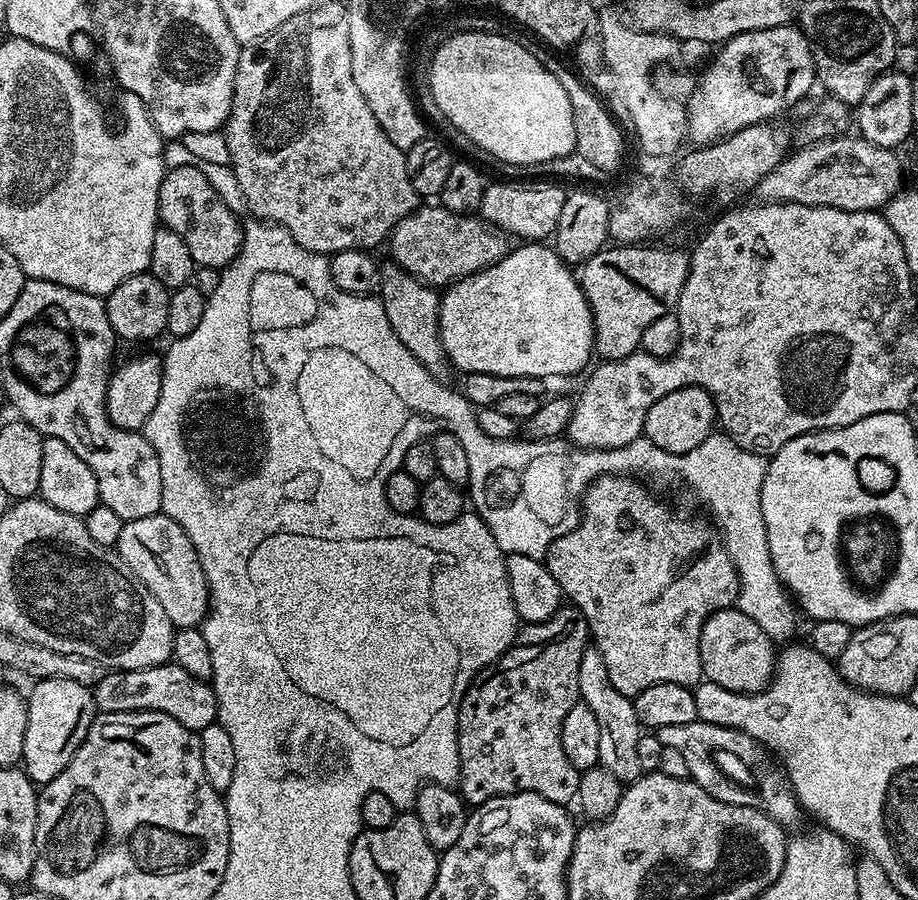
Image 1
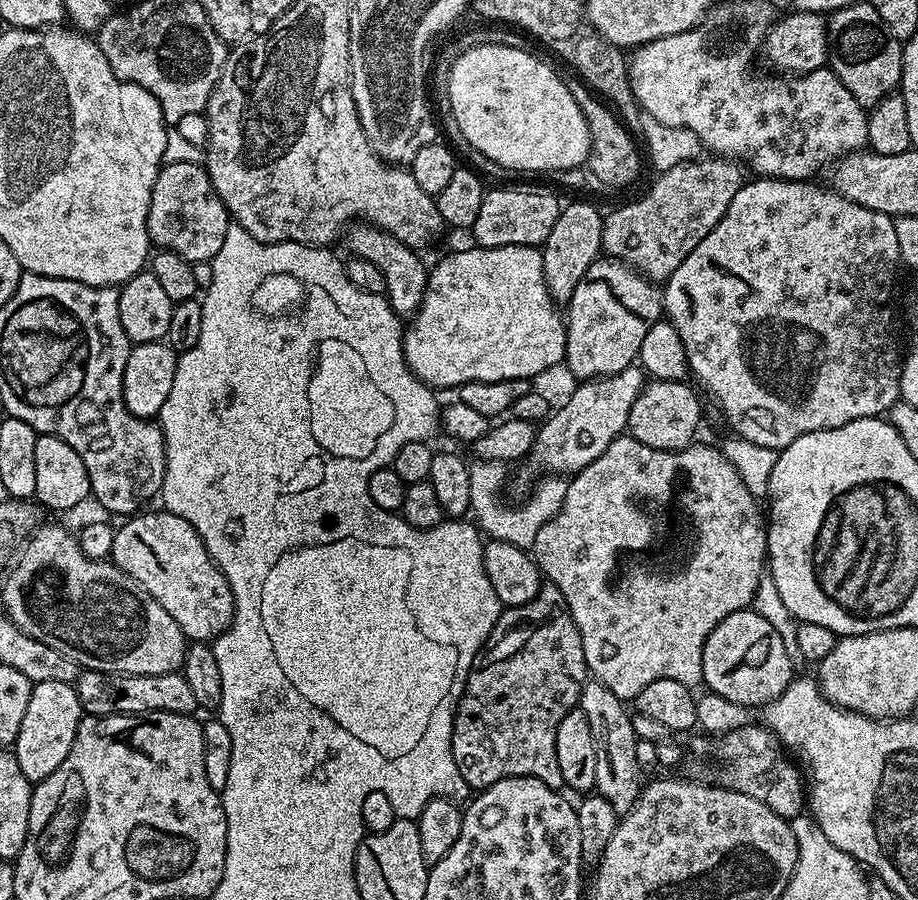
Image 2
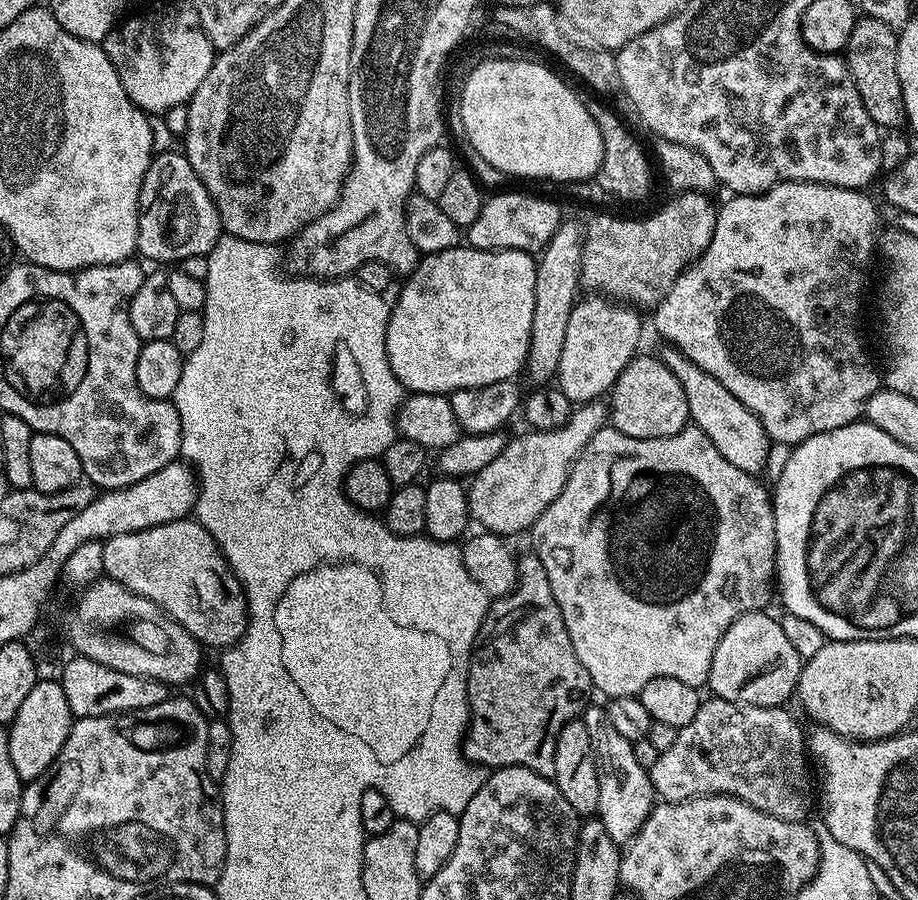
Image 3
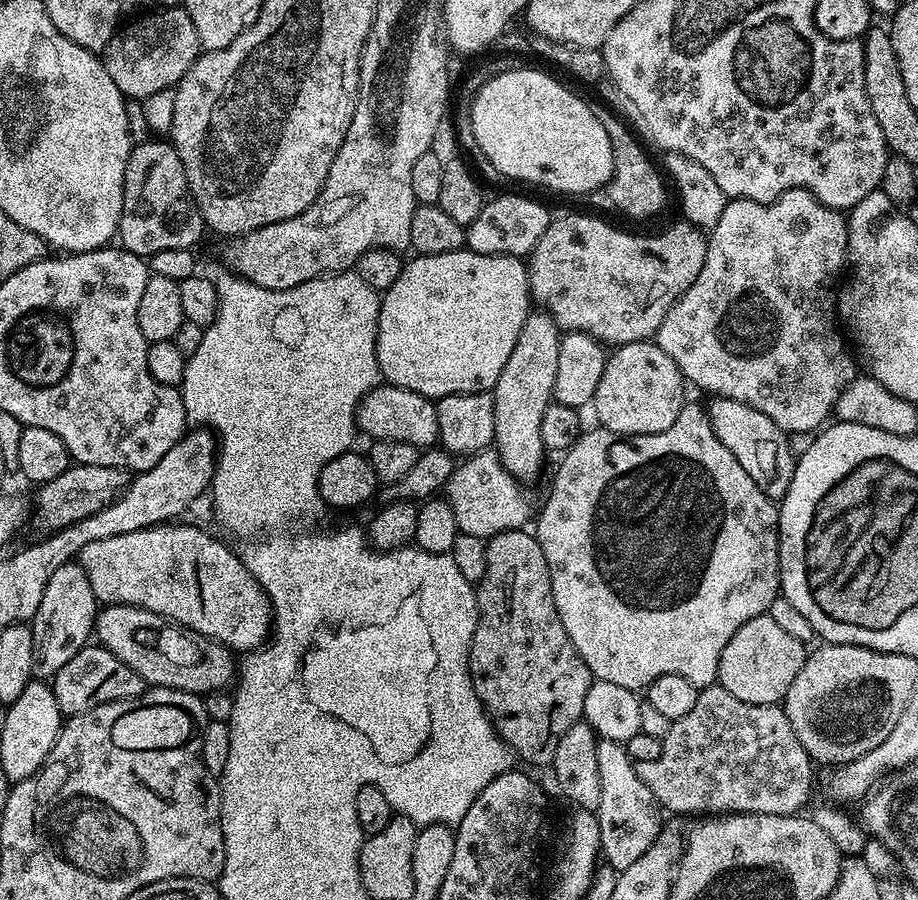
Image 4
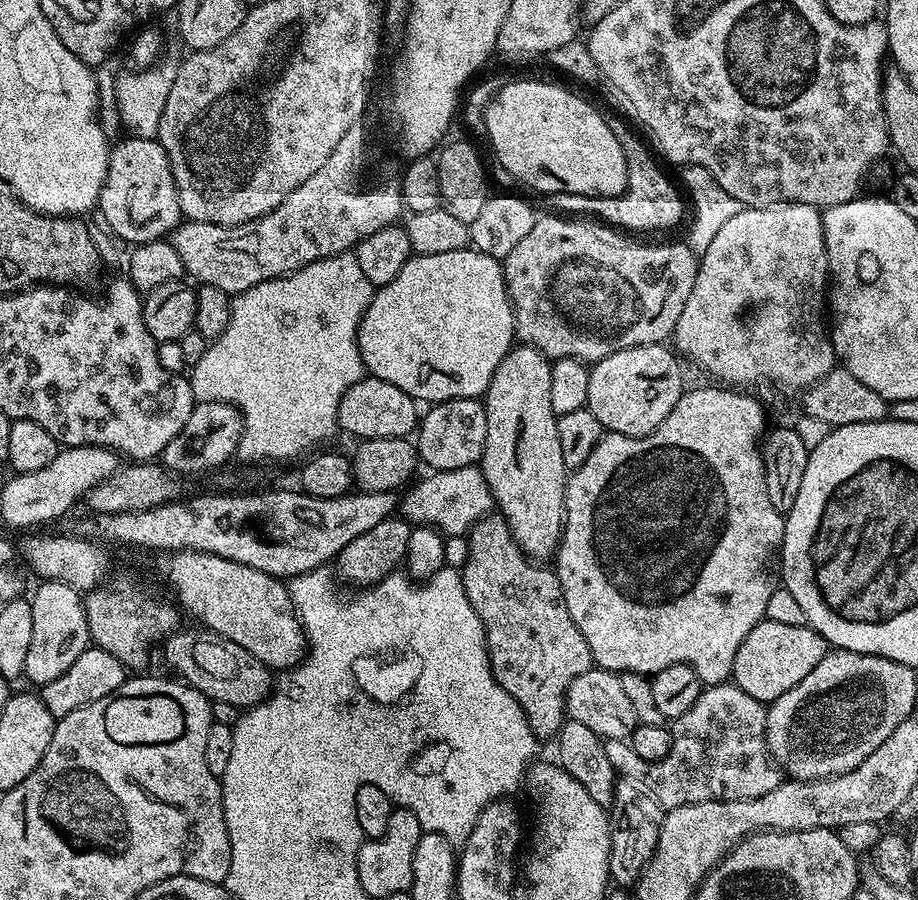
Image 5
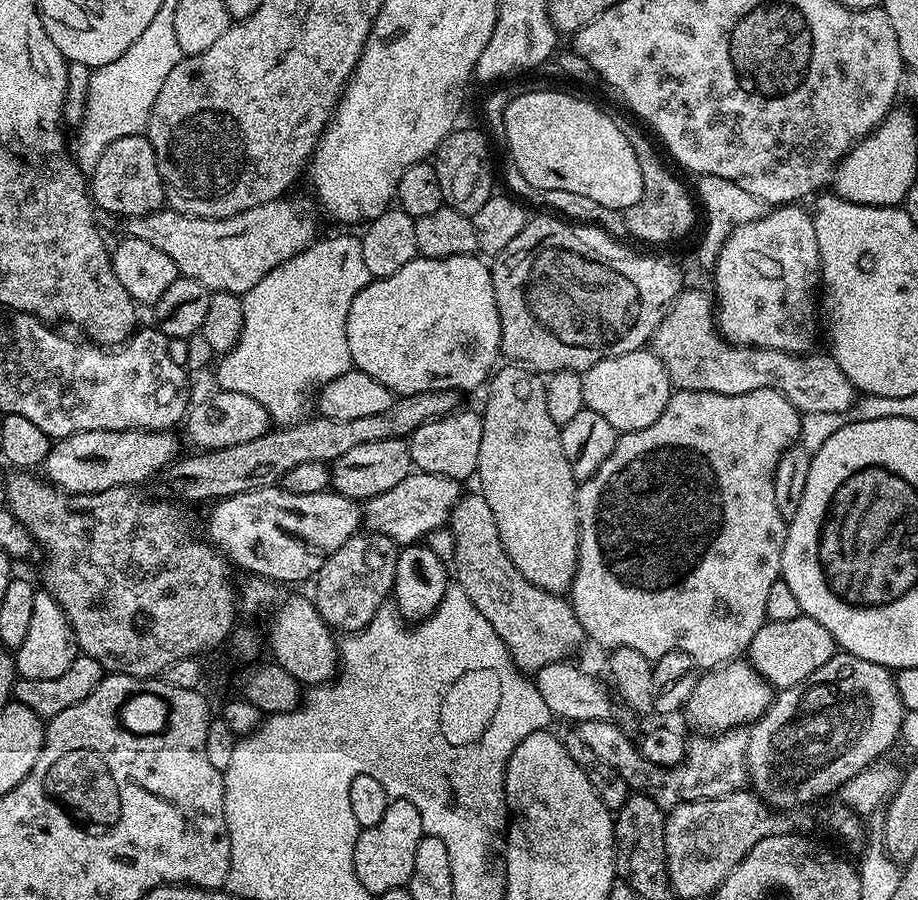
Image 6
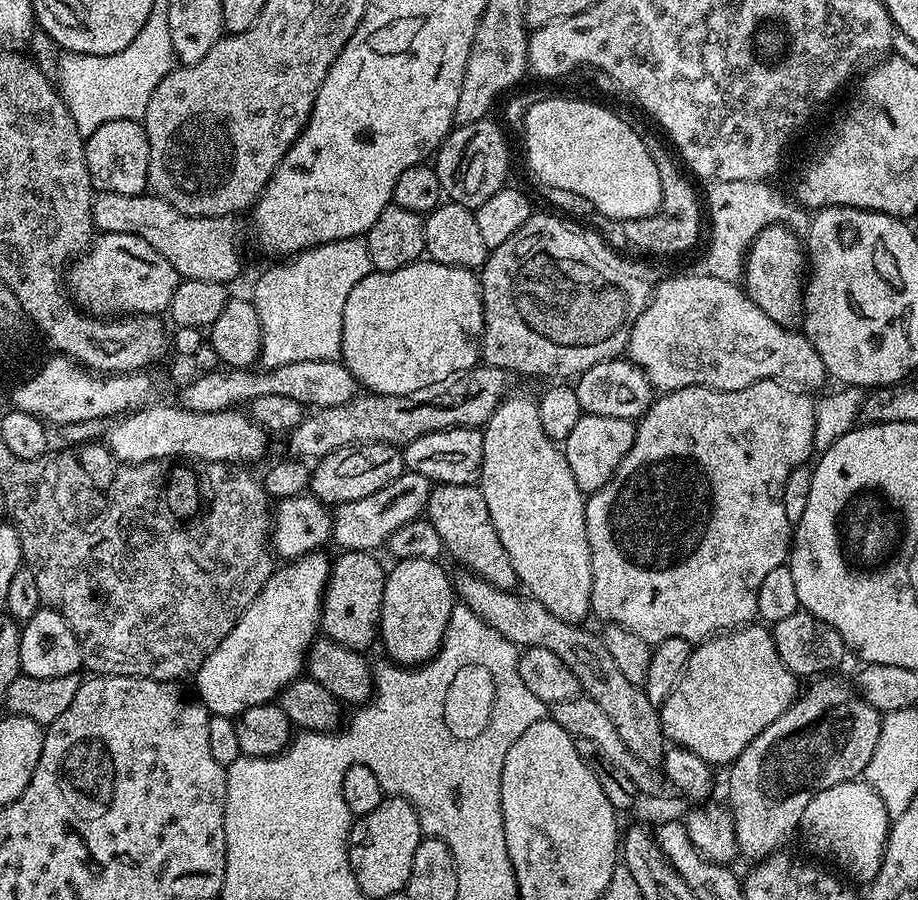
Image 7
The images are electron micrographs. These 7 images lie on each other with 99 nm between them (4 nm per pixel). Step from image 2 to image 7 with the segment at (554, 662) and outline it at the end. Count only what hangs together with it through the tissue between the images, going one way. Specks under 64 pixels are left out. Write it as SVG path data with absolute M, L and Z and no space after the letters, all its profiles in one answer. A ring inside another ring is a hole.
M437 484L429 491L428 507L426 509L426 518L434 526L434 530L438 530L438 538L442 538L444 543L444 551L450 557L453 556L458 563L461 564L461 569L467 570L471 575L480 576L486 582L490 582L495 588L506 588L509 590L517 587L518 581L514 574L514 566L510 566L510 554L506 554L506 549L502 547L502 542L498 542L498 530L494 530L494 522L490 522L490 510L486 510L486 498L482 498L479 487L476 484Z

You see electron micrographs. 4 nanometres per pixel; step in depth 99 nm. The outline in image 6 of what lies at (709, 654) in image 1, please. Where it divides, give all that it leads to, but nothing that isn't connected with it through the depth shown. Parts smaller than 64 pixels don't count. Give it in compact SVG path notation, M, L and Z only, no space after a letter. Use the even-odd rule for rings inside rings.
M802 614L798 618L790 618L790 622L768 620L758 634L754 634L746 656L763 680L768 681L773 689L783 690L810 678L810 674L814 674L818 666L826 666L837 651L838 645L830 630L826 630L822 622L814 622L814 618Z

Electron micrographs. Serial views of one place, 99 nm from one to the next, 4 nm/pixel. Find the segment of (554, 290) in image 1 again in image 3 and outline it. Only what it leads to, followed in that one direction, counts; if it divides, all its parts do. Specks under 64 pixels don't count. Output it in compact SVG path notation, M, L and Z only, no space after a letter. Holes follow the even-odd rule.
M457 246L450 250L427 253L417 263L416 269L403 281L404 289L400 292L396 304L391 305L388 313L386 330L386 354L398 382L404 385L409 393L425 392L426 394L451 394L463 388L481 388L494 382L513 379L516 371L525 367L530 346L530 330L534 322L534 282L536 281L537 261L527 252L506 250L505 252L487 252L467 246Z

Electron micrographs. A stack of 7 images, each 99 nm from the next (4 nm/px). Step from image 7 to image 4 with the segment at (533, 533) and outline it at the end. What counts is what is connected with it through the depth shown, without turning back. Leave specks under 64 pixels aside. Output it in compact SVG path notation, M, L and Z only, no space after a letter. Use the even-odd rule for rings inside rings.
M543 310L529 311L526 322L518 334L518 342L514 350L510 350L510 358L506 358L506 366L502 366L502 374L498 374L498 382L491 389L494 402L494 451L500 455L502 466L515 480L529 482L540 476L544 468L546 449L542 440L542 414L546 414L548 405L553 403L554 378L558 374L558 350L560 349L561 329L556 327L551 316Z

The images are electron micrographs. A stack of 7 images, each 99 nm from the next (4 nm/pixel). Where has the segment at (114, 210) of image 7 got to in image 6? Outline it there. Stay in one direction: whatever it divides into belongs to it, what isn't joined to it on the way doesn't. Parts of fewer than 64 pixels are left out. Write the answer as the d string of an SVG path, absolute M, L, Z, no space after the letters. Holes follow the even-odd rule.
M288 199L262 202L262 206L254 206L250 210L221 220L203 220L200 216L187 216L171 210L151 212L145 216L130 216L126 220L128 224L126 232L128 236L138 238L142 242L150 242L150 246L162 250L162 254L173 260L180 276L202 282L202 286L206 286L212 292L243 294L258 286L258 282L262 282L262 278L266 278L270 270L282 266L282 262L312 247L317 239L316 224L312 221L311 214L302 205Z

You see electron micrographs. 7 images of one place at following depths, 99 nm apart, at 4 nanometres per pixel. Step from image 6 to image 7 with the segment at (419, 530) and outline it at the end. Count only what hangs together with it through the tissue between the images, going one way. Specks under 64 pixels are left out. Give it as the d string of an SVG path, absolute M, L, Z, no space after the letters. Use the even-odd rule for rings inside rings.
M406 470L397 480L382 486L378 494L358 498L358 502L335 505L331 509L331 539L336 542L337 549L345 552L375 553L376 548L383 549L387 545L390 534L394 534L398 526L406 526L406 522L414 522L425 515L429 491L430 482L425 476Z

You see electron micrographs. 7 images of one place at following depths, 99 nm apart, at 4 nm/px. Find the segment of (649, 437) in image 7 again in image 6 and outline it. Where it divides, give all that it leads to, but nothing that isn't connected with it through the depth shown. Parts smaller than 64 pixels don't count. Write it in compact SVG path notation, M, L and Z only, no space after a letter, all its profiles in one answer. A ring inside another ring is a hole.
M763 388L762 390L750 390L750 394L714 394L713 392L682 392L673 391L671 398L666 402L666 410L662 410L662 414L658 414L658 422L650 422L650 426L646 426L646 430L638 430L637 432L625 432L616 441L616 446L610 458L606 458L606 462L602 464L590 477L583 481L576 489L576 513L580 519L580 549L578 550L578 562L576 563L576 577L572 580L570 589L570 603L574 614L578 618L578 622L584 628L584 635L589 641L593 640L596 644L601 644L605 650L614 648L629 648L630 650L638 650L638 654L642 654L648 660L655 662L658 658L662 658L662 654L670 654L671 652L685 652L690 654L690 658L694 658L697 669L711 670L718 668L722 664L728 664L732 660L743 657L748 651L750 642L754 638L754 634L758 634L758 630L766 623L766 597L776 580L781 579L780 567L782 566L782 550L784 549L784 533L786 531L786 522L782 518L782 514L778 514L778 502L774 502L774 478L778 470L778 462L782 458L782 454L797 443L800 438L800 419L801 412L784 397L781 392L773 388Z

